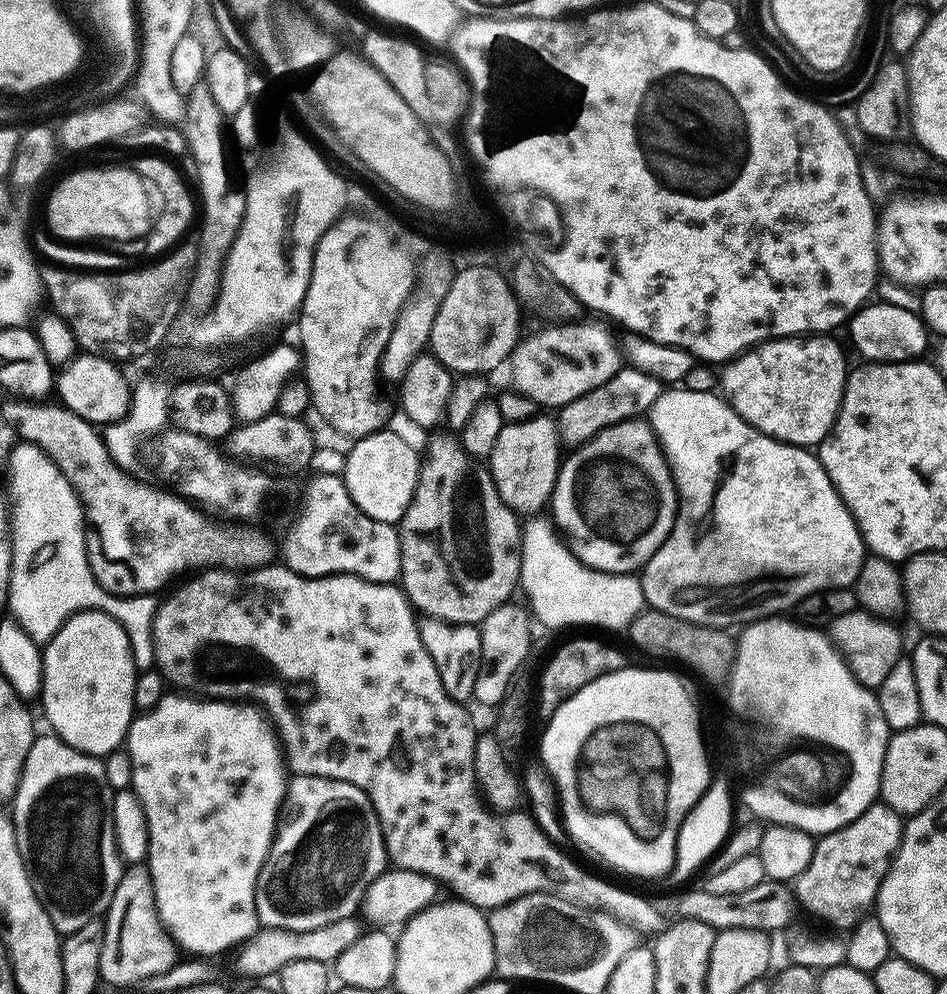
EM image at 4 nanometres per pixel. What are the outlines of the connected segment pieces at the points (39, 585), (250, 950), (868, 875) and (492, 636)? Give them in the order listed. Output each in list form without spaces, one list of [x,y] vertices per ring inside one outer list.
[[[27,442],[17,443],[16,447],[12,449],[10,463],[7,465],[8,472],[12,475],[12,504],[10,503],[10,539],[12,542],[12,577],[10,578],[10,586],[8,587],[8,603],[15,606],[15,604],[40,604],[36,608],[36,612],[40,616],[24,616],[19,617],[18,623],[21,630],[26,633],[34,641],[35,644],[44,646],[52,639],[52,635],[59,630],[64,624],[64,621],[70,616],[75,616],[78,612],[85,610],[95,610],[104,612],[108,616],[113,616],[120,625],[123,626],[124,632],[128,635],[128,641],[132,647],[132,660],[137,666],[137,669],[148,670],[153,667],[154,657],[152,654],[152,620],[156,616],[156,609],[158,607],[158,600],[155,595],[149,594],[147,596],[118,596],[108,592],[101,586],[97,573],[93,572],[90,563],[90,555],[88,556],[88,548],[84,545],[84,528],[86,532],[86,524],[82,519],[82,509],[80,507],[80,499],[76,497],[76,491],[70,486],[68,479],[62,474],[62,470],[58,470],[58,466],[40,449],[38,444],[29,444]]]
[[[348,918],[330,922],[326,926],[318,926],[318,930],[306,930],[305,932],[261,927],[248,940],[239,945],[240,953],[236,956],[236,968],[244,976],[275,977],[287,964],[302,958],[310,958],[314,962],[331,965],[342,954],[342,950],[346,950],[346,946],[354,946],[354,942],[361,935],[362,928]]]
[[[874,802],[846,826],[823,833],[816,840],[810,866],[806,866],[806,870],[794,881],[794,894],[803,911],[805,908],[816,916],[837,919],[837,926],[847,929],[849,924],[844,916],[851,912],[863,913],[873,907],[880,883],[884,881],[893,856],[900,849],[900,838],[903,835],[904,824],[900,813],[883,802]]]
[[[509,602],[495,608],[479,625],[480,669],[474,682],[475,703],[499,706],[512,679],[525,667],[524,659],[528,656],[529,616],[529,613],[525,612],[516,602]]]

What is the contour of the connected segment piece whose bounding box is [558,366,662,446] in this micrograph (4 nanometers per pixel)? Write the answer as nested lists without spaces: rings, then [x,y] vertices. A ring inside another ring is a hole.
[[[631,366],[621,367],[602,386],[574,398],[574,402],[565,404],[558,412],[558,431],[560,442],[564,446],[579,446],[587,440],[593,440],[599,432],[614,426],[623,420],[637,419],[651,409],[652,403],[660,397],[662,385],[650,374]]]

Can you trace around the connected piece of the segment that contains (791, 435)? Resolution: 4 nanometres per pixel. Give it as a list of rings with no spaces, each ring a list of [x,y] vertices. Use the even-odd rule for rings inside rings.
[[[808,334],[803,338],[768,338],[763,342],[743,351],[739,356],[727,361],[723,365],[722,375],[719,377],[718,384],[722,389],[723,395],[726,397],[732,409],[742,417],[750,426],[754,426],[762,434],[772,436],[776,440],[782,441],[784,444],[795,444],[797,446],[816,446],[820,441],[832,431],[832,423],[836,421],[836,416],[840,412],[840,400],[844,397],[844,385],[848,383],[848,373],[850,364],[844,361],[844,352],[840,349],[840,344],[828,334]]]

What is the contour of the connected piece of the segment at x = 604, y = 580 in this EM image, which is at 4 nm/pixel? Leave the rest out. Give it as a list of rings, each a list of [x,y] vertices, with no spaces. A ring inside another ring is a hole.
[[[540,518],[533,519],[529,524],[532,525],[529,528],[527,525],[522,532],[522,588],[532,592],[531,611],[534,616],[536,611],[537,618],[546,627],[597,624],[600,628],[624,630],[634,617],[645,611],[644,587],[635,575],[613,574],[589,568]]]

